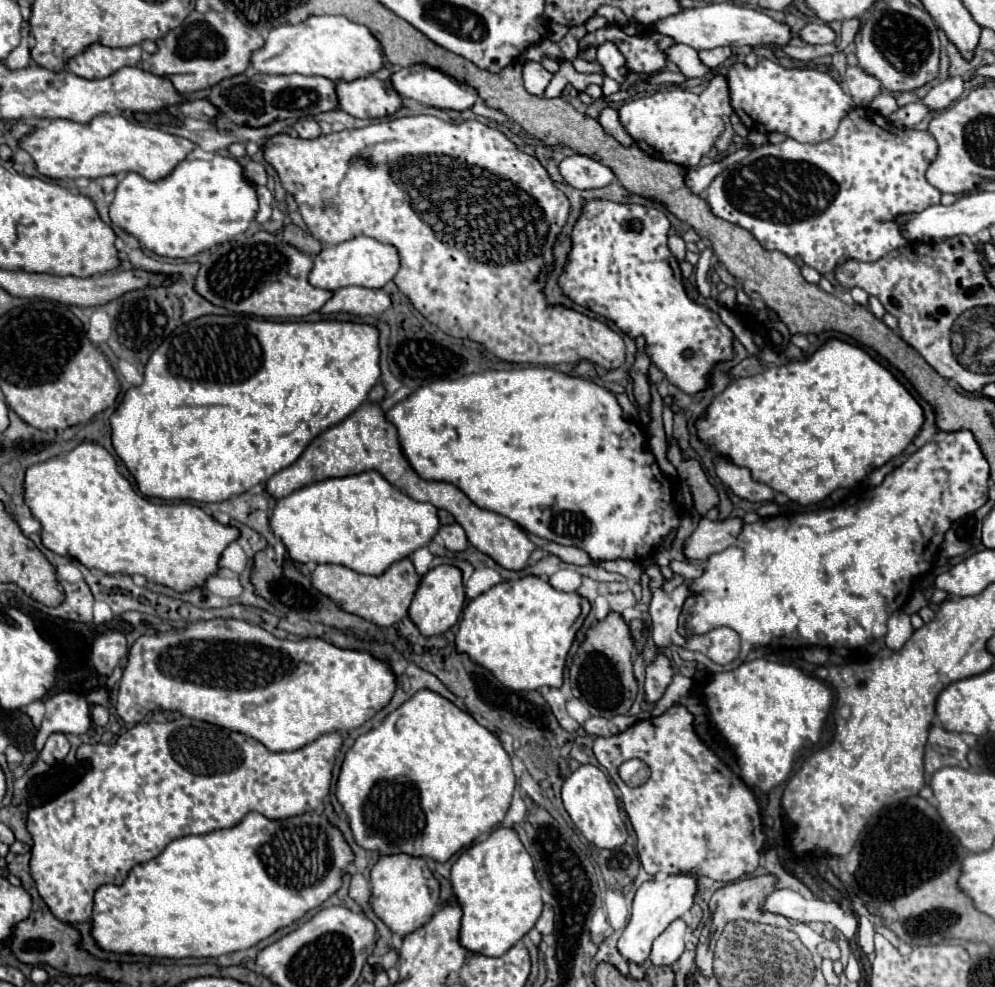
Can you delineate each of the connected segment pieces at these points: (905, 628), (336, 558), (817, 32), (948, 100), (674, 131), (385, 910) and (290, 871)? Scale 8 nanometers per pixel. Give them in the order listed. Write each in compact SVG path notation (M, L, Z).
M897 611L889 617L887 621L887 635L885 635L885 645L891 649L891 651L899 651L903 647L903 643L911 637L913 633L913 627L909 623L909 615Z
M363 471L347 477L331 477L293 491L277 499L269 519L273 533L285 543L291 559L299 563L337 563L357 573L381 575L391 563L409 557L415 549L427 545L439 529L437 509L431 503L419 503L393 487L379 471Z
M807 23L799 35L803 41L807 41L811 45L833 43L837 39L837 33L827 23Z
M949 77L947 81L935 85L923 99L923 105L931 113L939 113L947 109L951 103L955 103L963 95L963 79L961 77Z
M716 75L701 95L673 89L641 97L637 101L627 101L619 109L619 119L639 149L643 149L649 157L689 169L699 165L701 157L709 153L717 137L723 133L721 115L732 115L733 112L727 81L725 77Z
M383 855L371 869L371 907L385 921L385 925L397 933L407 935L423 927L439 905L439 881L427 867L425 857L413 855Z
M249 811L241 819L241 823L237 823L235 827L217 829L217 831L211 831L205 835L189 835L189 837L171 841L165 847L165 851L161 855L157 855L153 861L135 865L121 887L117 887L117 885L99 887L95 893L95 907L93 907L93 937L99 943L99 947L105 951L149 955L149 957L157 958L216 958L219 955L233 953L233 951L243 951L243 949L255 947L259 941L271 937L275 931L297 923L307 911L323 905L331 895L335 895L343 883L345 867L351 865L351 859L355 859L355 853L349 847L345 835L325 815L317 815L315 811L309 811L309 813L287 817L287 819L267 819L265 815L261 815L257 811Z

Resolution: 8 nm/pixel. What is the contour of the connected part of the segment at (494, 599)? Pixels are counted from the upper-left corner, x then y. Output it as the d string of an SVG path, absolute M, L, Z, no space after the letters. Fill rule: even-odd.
M529 575L515 581L503 581L467 603L459 633L455 637L455 645L459 651L465 651L475 663L489 669L509 689L533 691L543 685L561 687L567 653L590 610L589 601L579 593L557 591L551 587L549 581L541 577Z

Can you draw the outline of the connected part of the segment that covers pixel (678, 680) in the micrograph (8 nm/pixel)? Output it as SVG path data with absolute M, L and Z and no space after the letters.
M673 675L671 685L667 687L665 695L655 703L653 707L653 715L661 715L663 711L667 711L671 705L675 705L679 701L679 697L687 695L689 689L693 687L693 680L683 675Z

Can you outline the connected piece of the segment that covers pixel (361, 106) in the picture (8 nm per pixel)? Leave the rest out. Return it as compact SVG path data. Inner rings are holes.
M377 77L355 79L351 83L341 81L337 85L337 97L339 109L359 119L391 117L403 107L401 95Z

